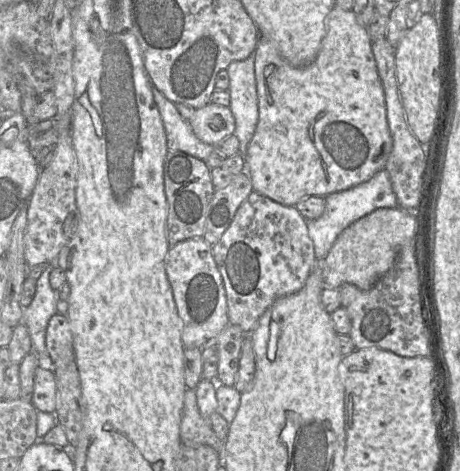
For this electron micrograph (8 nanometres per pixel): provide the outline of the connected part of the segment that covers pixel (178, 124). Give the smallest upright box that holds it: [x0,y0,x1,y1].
[152,86,215,160]

